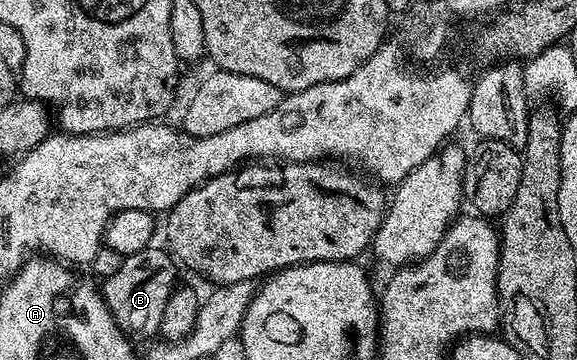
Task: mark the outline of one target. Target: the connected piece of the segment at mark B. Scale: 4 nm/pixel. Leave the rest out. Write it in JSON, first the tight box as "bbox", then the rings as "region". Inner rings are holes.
{"bbox":[100,246,179,338],"region":[[[150,246],[124,257],[116,274],[111,274],[111,278],[100,285],[101,297],[109,312],[117,319],[122,332],[133,338],[158,335],[163,306],[167,306],[167,298],[171,298],[173,289],[179,284],[174,257],[164,247],[157,247]]]}

